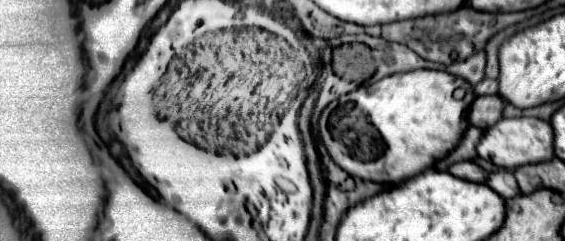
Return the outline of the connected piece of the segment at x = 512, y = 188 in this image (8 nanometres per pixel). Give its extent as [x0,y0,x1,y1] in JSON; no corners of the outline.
[485,173,521,199]

